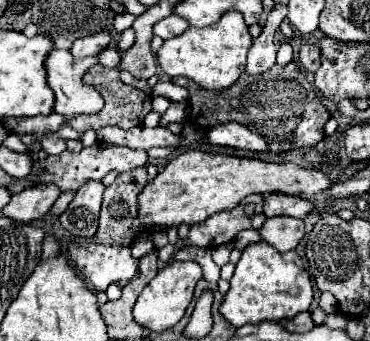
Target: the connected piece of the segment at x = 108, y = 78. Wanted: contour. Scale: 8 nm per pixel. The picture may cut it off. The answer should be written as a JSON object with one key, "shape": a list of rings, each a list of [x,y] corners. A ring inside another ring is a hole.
{"shape":[[[100,64],[92,66],[84,78],[82,78],[84,84],[90,84],[94,86],[96,90],[100,90],[102,98],[104,98],[104,108],[98,112],[98,114],[78,114],[74,118],[66,118],[66,126],[74,128],[76,132],[86,132],[86,130],[98,130],[98,128],[104,128],[104,126],[120,126],[120,128],[134,128],[138,124],[142,124],[144,116],[152,110],[152,100],[146,92],[142,90],[136,90],[128,84],[124,84],[118,76],[118,70],[116,68],[104,68]]]}

